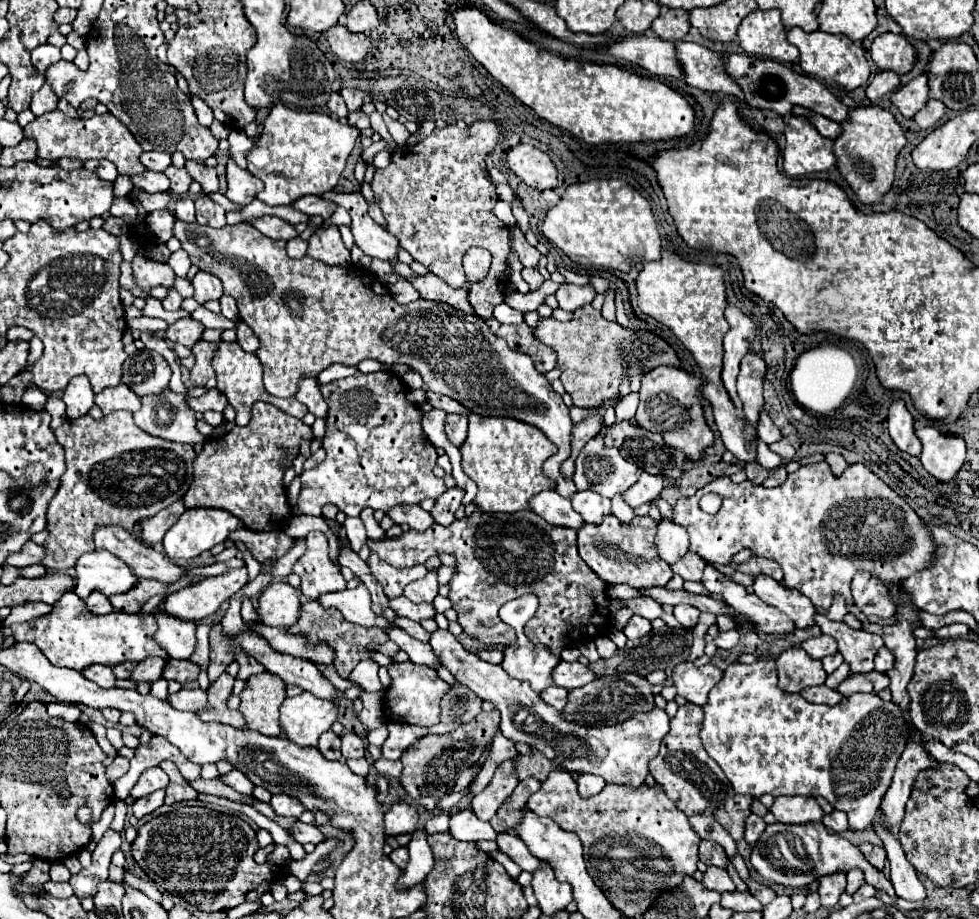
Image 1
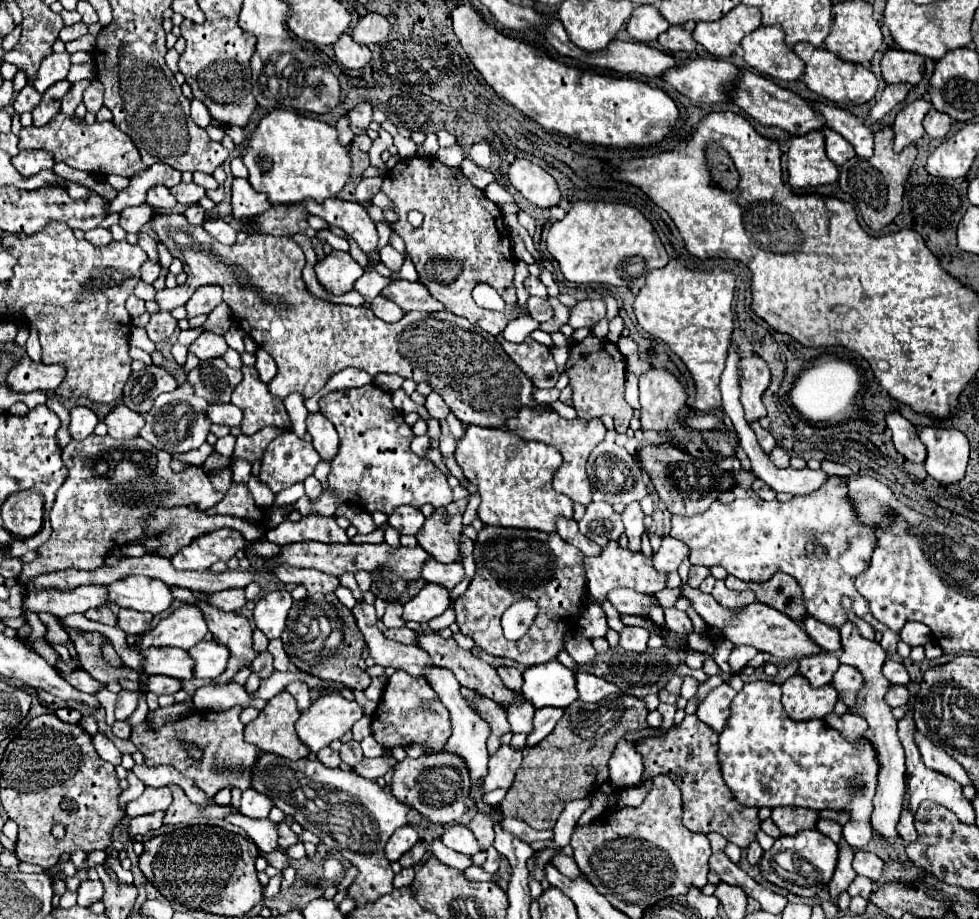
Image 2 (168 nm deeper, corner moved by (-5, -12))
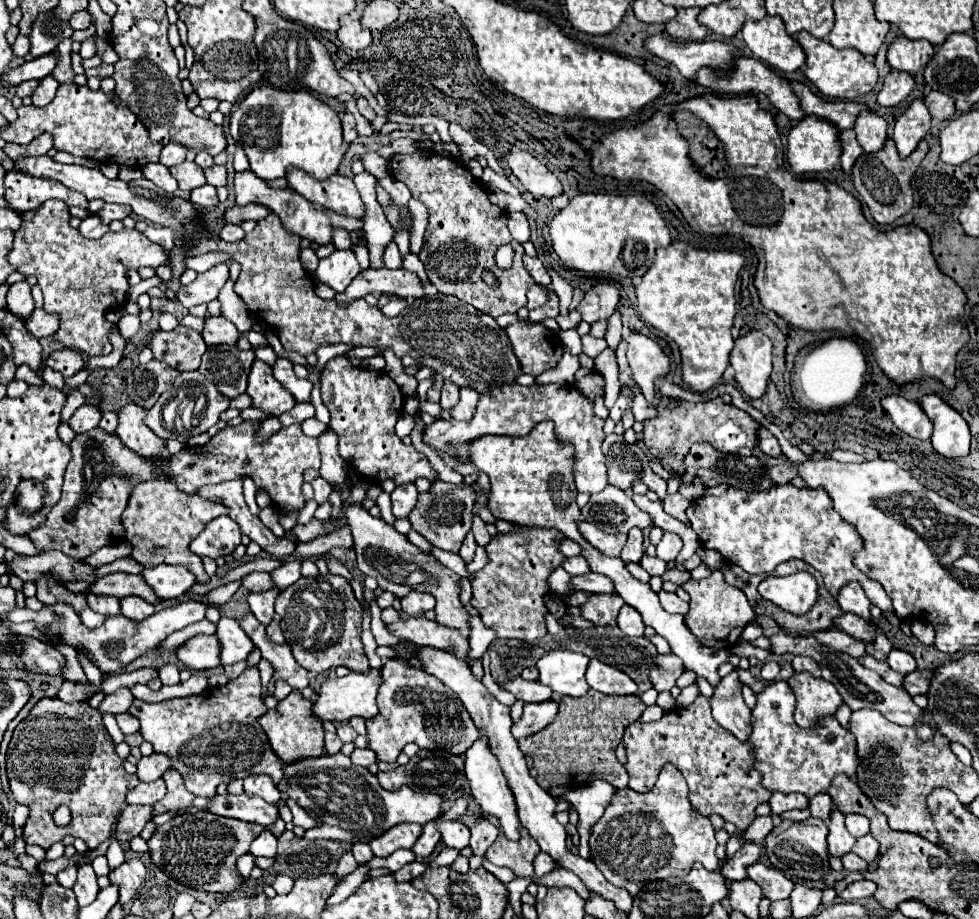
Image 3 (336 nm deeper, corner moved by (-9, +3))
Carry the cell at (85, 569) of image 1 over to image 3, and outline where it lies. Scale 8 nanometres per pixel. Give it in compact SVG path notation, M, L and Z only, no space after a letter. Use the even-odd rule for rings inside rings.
M168 564L144 568L142 576L158 598L178 598L184 592L188 592L196 582L194 574L186 572L184 566L168 566Z

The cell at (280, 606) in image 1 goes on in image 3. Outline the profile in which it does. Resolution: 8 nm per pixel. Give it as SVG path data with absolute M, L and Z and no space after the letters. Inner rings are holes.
M270 588L266 592L252 592L248 596L248 604L252 614L262 622L262 624L270 624L274 620L274 604L278 598L278 588Z

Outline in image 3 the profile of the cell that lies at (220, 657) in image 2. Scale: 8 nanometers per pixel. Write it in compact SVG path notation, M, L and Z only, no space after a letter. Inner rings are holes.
M222 616L218 620L218 630L216 636L222 642L222 652L220 652L220 664L236 664L240 660L246 660L250 650L254 648L254 642L248 638L248 634L240 628L238 620Z

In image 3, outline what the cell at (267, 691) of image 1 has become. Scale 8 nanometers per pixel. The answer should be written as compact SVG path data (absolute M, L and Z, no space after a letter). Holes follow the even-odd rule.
M292 690L284 700L278 702L276 708L268 710L258 718L262 730L266 732L270 746L282 758L282 762L294 762L304 756L322 756L324 754L324 730L322 724L312 718L312 702L306 700L300 690Z

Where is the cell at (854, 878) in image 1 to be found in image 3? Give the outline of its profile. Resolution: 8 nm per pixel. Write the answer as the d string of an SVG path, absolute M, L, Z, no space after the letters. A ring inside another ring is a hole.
M852 852L846 854L846 856L842 856L842 864L844 864L844 868L848 872L858 872L858 874L866 874L868 872L868 864L860 856L856 856Z

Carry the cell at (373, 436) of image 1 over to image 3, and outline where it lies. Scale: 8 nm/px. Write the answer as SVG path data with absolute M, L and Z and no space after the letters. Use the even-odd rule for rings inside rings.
M344 356L332 358L326 368L320 374L320 390L322 390L322 402L326 404L326 408L330 410L330 428L340 436L340 456L344 458L344 462L348 464L348 468L356 470L356 474L360 474L362 480L366 480L368 484L382 484L384 480L394 480L396 486L408 484L408 482L416 482L418 478L426 478L430 482L438 480L438 472L430 466L430 460L418 452L414 446L406 446L394 432L396 420L402 412L402 402L404 402L404 394L400 392L400 386L384 372L368 372L362 368L352 366Z

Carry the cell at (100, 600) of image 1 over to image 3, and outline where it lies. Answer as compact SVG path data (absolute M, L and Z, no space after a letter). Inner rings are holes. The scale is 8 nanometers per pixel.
M88 594L88 606L98 612L98 614L104 614L104 616L114 616L114 614L120 614L120 600L114 598L114 596L94 596L94 594Z

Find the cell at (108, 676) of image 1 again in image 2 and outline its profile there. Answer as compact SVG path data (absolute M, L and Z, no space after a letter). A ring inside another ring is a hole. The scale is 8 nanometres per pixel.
M74 669L70 673L60 673L60 675L66 683L70 683L74 689L78 689L82 693L92 693L94 695L98 689L106 687L104 683L98 683L96 679L92 679L84 669Z

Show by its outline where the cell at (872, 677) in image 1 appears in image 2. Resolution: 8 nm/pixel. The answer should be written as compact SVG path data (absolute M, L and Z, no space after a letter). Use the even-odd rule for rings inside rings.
M890 685L888 693L886 693L886 703L890 703L890 707L902 707L906 705L910 699L910 691L902 685Z

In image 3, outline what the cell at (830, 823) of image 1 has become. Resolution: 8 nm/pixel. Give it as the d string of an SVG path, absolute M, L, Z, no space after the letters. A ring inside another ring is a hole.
M816 794L814 798L810 798L810 812L816 818L822 818L824 822L830 820L830 812L832 812L832 800L828 794Z

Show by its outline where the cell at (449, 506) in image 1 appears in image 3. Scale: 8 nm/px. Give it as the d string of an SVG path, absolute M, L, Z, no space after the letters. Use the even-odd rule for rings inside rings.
M434 482L432 488L426 494L418 496L416 508L410 512L408 520L416 532L420 532L428 542L432 542L436 548L458 552L462 546L464 536L468 534L472 526L472 506L474 506L476 492L472 486L466 484L446 484L446 482Z

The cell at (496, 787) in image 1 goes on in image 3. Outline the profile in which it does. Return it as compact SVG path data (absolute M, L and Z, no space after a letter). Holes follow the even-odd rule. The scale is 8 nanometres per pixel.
M480 818L470 830L470 848L474 850L474 854L486 854L486 850L494 844L500 834L500 830L488 818Z

